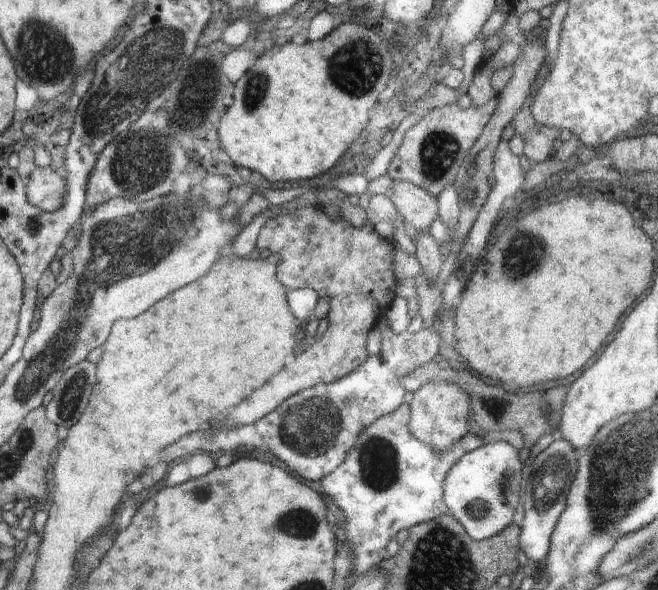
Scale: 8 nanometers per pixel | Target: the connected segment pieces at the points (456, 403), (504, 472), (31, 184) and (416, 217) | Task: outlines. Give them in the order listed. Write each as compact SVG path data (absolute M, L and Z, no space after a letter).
M426 383L413 392L409 404L411 412L408 426L410 434L424 441L437 451L444 452L459 438L469 432L469 414L471 410L469 394L454 383Z
M503 441L483 444L461 456L445 475L443 501L449 514L475 541L486 540L504 530L514 516L522 490L524 454Z
M35 166L26 181L26 193L32 205L48 212L61 207L66 190L63 171L53 166Z
M393 181L387 195L405 224L411 224L418 231L430 229L438 217L437 198L415 184Z

